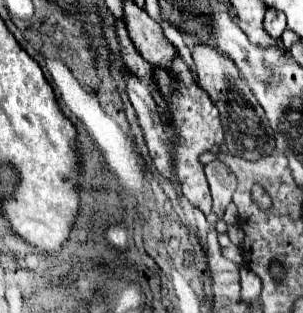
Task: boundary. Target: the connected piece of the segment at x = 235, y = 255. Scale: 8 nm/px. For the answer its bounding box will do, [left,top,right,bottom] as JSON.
[218,233,242,265]

